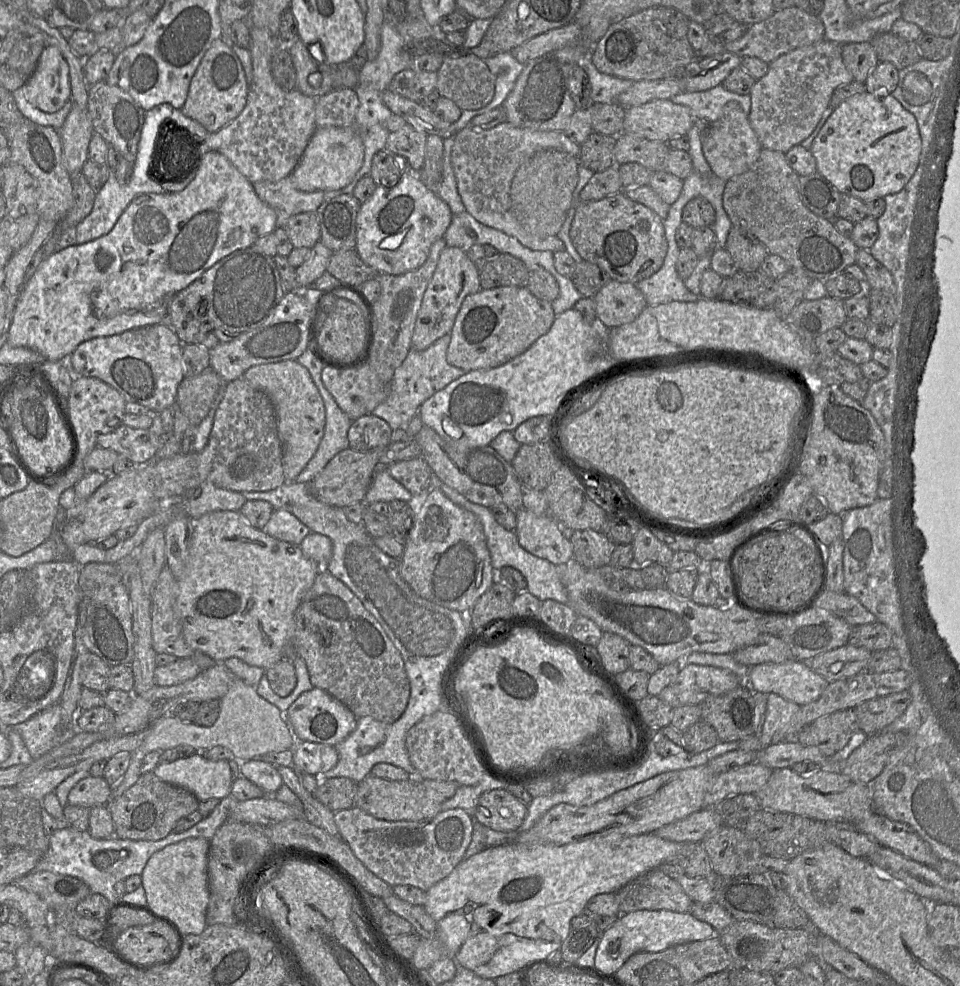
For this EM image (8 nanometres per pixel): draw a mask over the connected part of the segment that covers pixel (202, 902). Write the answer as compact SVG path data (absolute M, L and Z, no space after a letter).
M188 838L155 852L141 874L147 905L156 913L171 919L186 935L199 935L206 928L206 910L210 891L208 885L208 851L210 841Z

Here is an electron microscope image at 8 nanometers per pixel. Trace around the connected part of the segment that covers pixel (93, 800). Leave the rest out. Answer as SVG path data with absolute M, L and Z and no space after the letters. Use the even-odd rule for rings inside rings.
M88 777L80 780L68 794L68 804L73 806L82 806L88 809L98 806L107 805L110 801L112 785L105 778Z

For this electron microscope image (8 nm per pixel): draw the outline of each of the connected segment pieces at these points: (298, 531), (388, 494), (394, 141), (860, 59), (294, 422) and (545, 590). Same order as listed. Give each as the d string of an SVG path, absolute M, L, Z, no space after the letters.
M282 509L274 510L268 523L261 530L276 539L299 546L303 539L311 533L311 530L295 515Z
M388 467L379 468L374 474L372 483L363 502L366 505L379 501L390 503L396 499L403 500L409 505L415 505L416 498L390 475Z
M406 124L399 130L390 132L385 150L404 157L408 163L408 171L420 171L425 161L427 135Z
M870 42L847 43L842 46L846 68L855 81L865 83L869 73L878 65L879 59Z
M282 360L252 366L241 378L265 392L272 401L277 416L278 435L283 445L285 483L295 482L316 453L325 432L324 401L309 370L297 360Z
M435 474L432 476L432 487L441 489L452 502L472 512L478 517L486 536L486 543L490 552L491 564L496 571L505 566L511 566L517 569L524 576L527 583L526 590L538 598L541 602L551 599L562 604L568 604L567 592L561 582L561 567L527 552L519 544L516 532L514 530L507 530L505 527L500 525L489 507L469 501L455 489L443 483Z

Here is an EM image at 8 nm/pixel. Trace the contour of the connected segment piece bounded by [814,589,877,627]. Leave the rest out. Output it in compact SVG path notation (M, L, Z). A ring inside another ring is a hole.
M826 589L815 601L814 607L842 618L852 627L877 621L871 611L846 592L833 592Z

